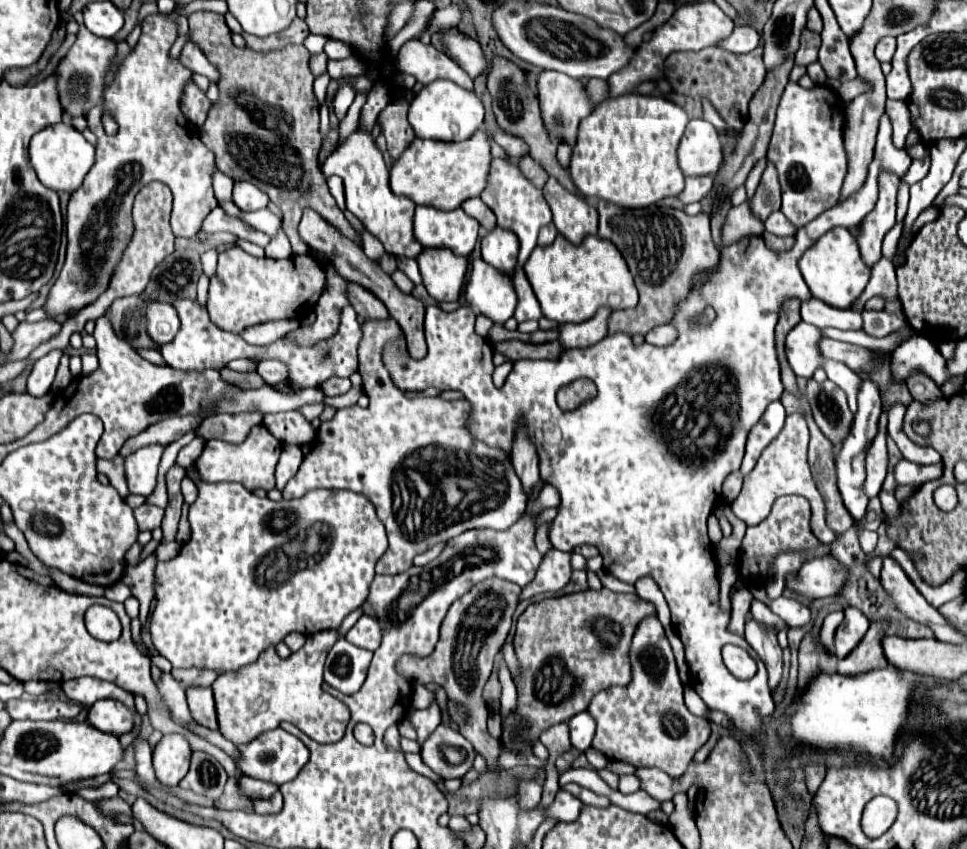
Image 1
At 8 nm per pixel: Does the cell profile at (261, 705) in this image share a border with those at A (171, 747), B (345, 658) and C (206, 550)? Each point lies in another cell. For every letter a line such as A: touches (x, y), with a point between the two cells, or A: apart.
A: apart
B: touches (326, 656)
C: touches (248, 664)

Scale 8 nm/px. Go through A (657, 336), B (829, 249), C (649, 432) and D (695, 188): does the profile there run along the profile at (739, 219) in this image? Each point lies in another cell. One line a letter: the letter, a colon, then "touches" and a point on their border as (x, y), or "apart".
A: apart
B: apart
C: touches (738, 238)
D: apart

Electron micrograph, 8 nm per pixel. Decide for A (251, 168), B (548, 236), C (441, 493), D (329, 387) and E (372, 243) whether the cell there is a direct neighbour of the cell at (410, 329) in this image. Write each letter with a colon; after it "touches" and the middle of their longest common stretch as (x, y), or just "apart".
A: touches (328, 223)
B: apart
C: touches (398, 325)
D: apart
E: touches (367, 255)

